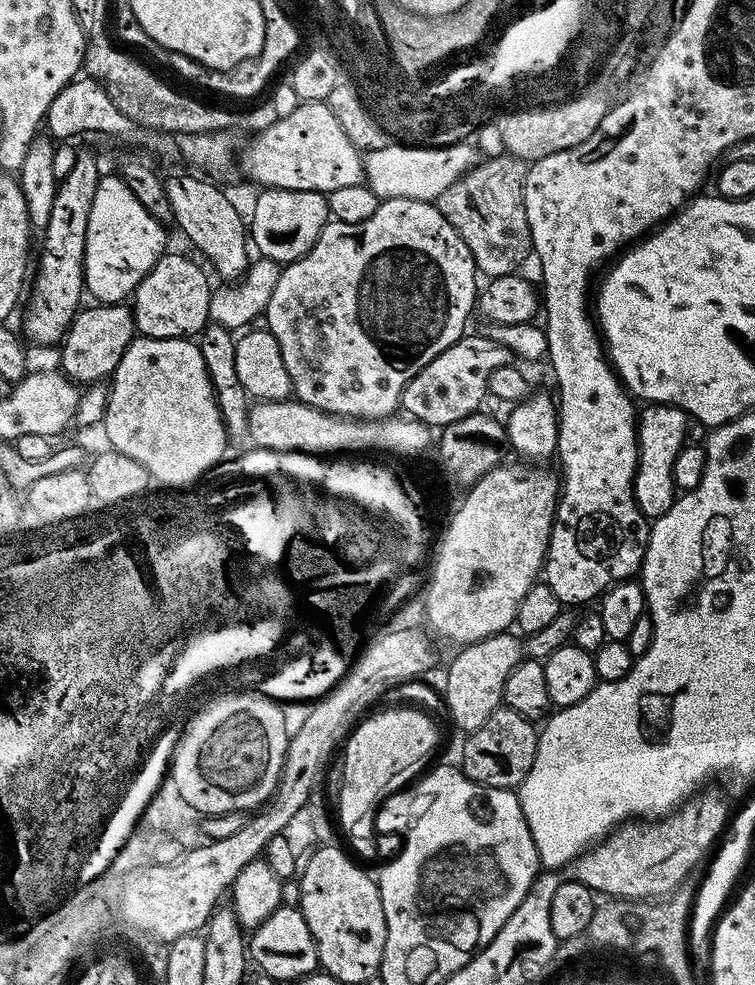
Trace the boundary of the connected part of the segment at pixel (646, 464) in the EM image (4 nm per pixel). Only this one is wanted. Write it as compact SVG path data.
M649 403L639 409L636 441L640 444L640 457L636 463L636 476L632 479L632 485L636 504L644 516L655 518L666 514L666 510L670 510L670 506L676 501L678 489L672 477L674 458L678 458L689 439L688 424L690 425L688 413L672 404Z

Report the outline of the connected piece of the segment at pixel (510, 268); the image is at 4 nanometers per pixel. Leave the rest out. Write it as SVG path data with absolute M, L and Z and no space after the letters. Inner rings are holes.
M489 156L481 159L465 174L459 176L440 195L438 207L446 222L454 226L460 240L466 242L477 269L485 277L510 276L532 252L530 226L526 222L524 183L528 164L517 156Z

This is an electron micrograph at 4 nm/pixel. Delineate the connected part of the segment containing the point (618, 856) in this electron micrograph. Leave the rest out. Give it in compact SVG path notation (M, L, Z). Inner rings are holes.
M712 787L701 788L666 816L651 822L625 822L613 828L603 840L564 865L563 879L582 882L593 893L605 892L608 898L651 901L674 893L689 879L696 863L713 851L729 823L728 804L723 794Z

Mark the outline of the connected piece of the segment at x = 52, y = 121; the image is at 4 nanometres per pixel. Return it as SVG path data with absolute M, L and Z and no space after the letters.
M76 78L71 83L65 85L63 90L50 102L46 117L47 135L56 142L68 142L79 132L109 132L112 136L117 136L120 140L133 140L136 144L149 144L152 148L160 148L164 144L165 137L161 133L154 132L150 128L141 128L110 98L110 94L100 85L99 80L91 78Z

